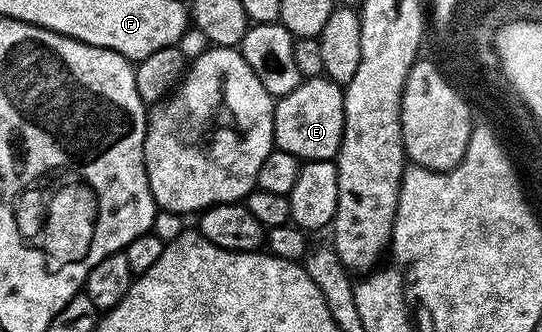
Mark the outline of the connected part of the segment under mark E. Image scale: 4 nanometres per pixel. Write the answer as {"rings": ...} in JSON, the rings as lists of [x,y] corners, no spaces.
{"rings":[[[303,78],[292,93],[281,96],[274,105],[274,144],[280,151],[287,151],[297,159],[333,160],[342,144],[344,133],[343,88],[328,78]]]}

